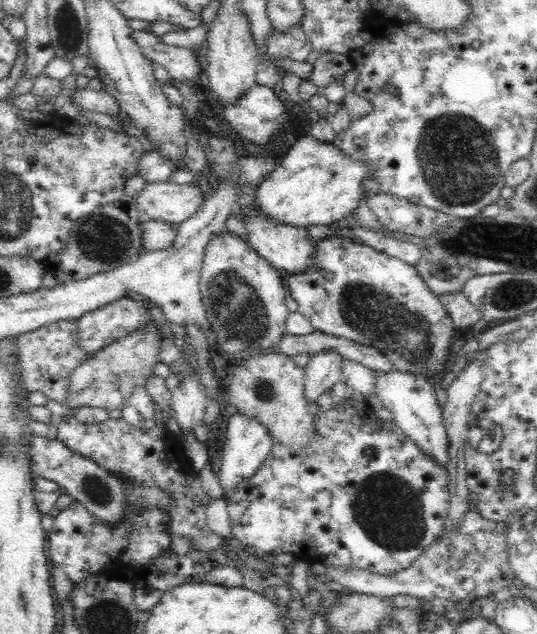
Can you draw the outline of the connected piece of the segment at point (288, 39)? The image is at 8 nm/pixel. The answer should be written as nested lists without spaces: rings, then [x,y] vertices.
[[[298,26],[292,27],[285,33],[273,30],[265,45],[267,56],[287,56],[302,63],[312,50],[304,31]]]

